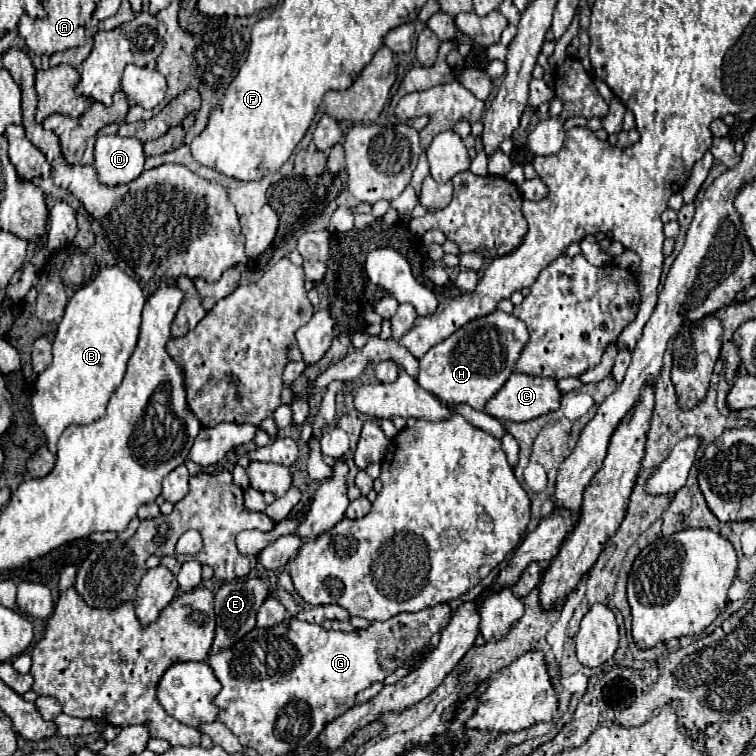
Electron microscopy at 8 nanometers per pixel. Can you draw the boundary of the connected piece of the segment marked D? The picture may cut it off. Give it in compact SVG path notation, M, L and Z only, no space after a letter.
M99 136L95 142L95 170L105 186L119 186L135 180L143 172L143 144L137 138Z

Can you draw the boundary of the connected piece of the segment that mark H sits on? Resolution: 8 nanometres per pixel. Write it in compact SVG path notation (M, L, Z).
M493 310L487 316L475 318L447 340L433 346L421 358L421 370L417 382L421 388L441 396L445 404L469 404L477 410L485 410L485 404L499 392L513 372L513 366L521 350L529 342L527 326L513 314Z

